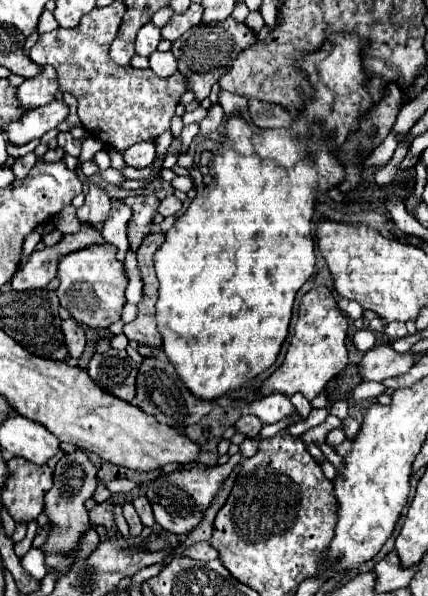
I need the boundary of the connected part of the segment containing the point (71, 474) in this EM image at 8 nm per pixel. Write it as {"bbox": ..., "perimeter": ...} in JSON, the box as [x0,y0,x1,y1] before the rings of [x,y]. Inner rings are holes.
{"bbox":[41,449,99,573],"perimeter":[[[75,449],[73,453],[65,453],[63,461],[59,461],[55,465],[55,483],[53,483],[51,491],[47,491],[47,495],[45,495],[45,513],[47,513],[49,521],[57,525],[57,529],[49,535],[47,543],[41,547],[45,551],[47,569],[57,569],[59,573],[69,571],[67,569],[69,557],[59,555],[59,553],[67,553],[67,551],[75,549],[79,537],[89,529],[89,515],[87,515],[87,509],[83,503],[93,495],[97,483],[99,483],[97,467],[91,463],[87,453],[81,449]]]}

